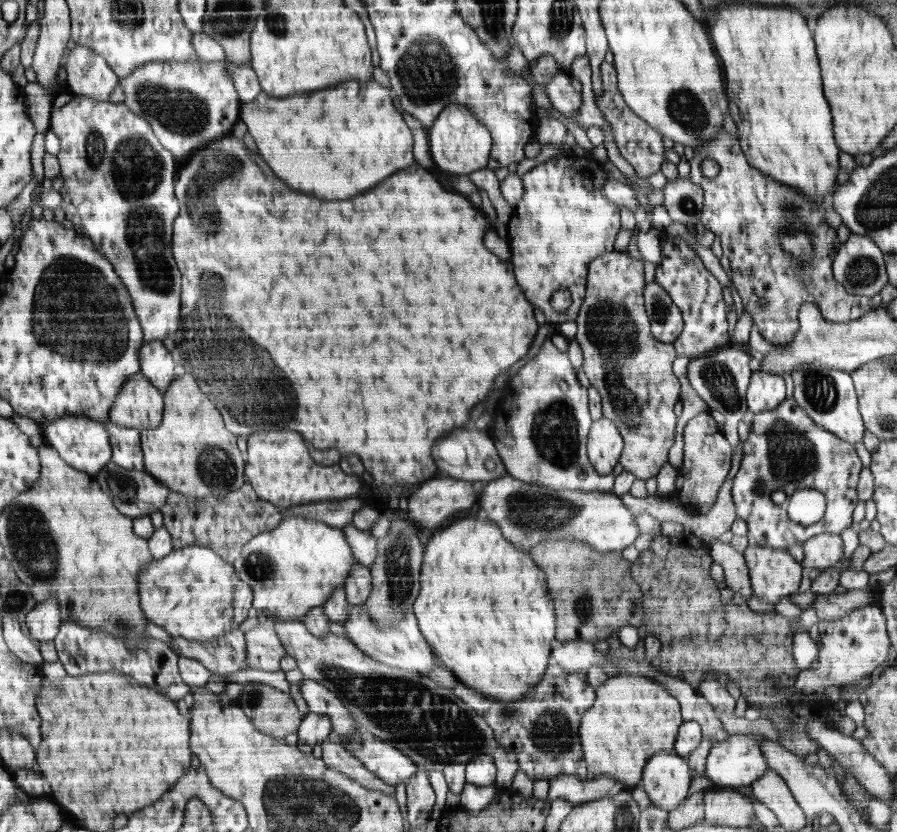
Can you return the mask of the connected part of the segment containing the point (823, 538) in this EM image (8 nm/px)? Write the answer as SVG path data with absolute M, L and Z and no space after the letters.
M818 534L802 544L803 567L828 569L844 556L844 542L838 534Z

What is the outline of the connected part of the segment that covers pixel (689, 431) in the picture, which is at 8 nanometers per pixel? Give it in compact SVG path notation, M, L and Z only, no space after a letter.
M704 407L708 411L702 411L698 413L694 418L691 418L683 430L684 441L684 456L682 459L682 465L677 470L676 485L674 485L674 491L666 495L660 495L660 498L676 498L679 502L682 502L693 514L705 515L712 508L716 502L718 496L718 490L722 486L726 476L730 474L732 470L732 444L728 440L724 427L720 428L720 420L716 420L716 416L712 416L712 410L708 407Z

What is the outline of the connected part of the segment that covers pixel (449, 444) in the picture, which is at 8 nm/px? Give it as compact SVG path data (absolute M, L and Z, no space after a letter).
M474 426L466 427L464 430L456 430L452 436L440 440L440 444L436 444L434 450L436 450L434 452L435 461L439 465L441 475L472 483L481 480L486 484L507 474L507 465L499 455L492 436Z

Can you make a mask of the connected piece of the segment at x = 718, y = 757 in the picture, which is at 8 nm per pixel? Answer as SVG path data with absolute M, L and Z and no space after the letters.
M738 734L731 736L728 740L720 742L718 746L710 749L706 757L706 778L712 782L714 789L735 788L739 786L750 786L754 781L764 775L766 769L770 768L767 756L763 752L762 741L766 739L760 734Z

